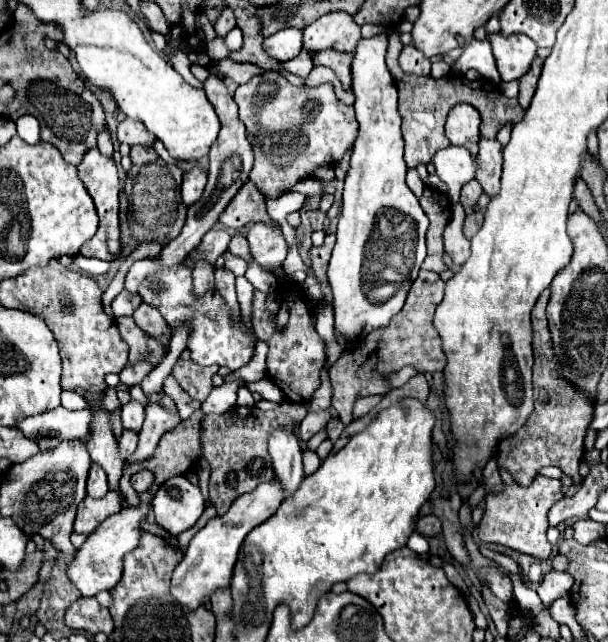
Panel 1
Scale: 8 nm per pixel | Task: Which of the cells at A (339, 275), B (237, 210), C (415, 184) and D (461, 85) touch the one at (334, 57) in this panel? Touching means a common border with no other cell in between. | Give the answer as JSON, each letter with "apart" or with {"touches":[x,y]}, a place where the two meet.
{"A":{"touches":[349,71]},"B":"apart","C":"apart","D":"apart"}

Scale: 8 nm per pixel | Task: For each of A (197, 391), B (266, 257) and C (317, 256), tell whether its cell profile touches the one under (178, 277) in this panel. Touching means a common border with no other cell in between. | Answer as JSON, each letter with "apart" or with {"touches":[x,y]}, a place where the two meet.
{"A":{"touches":[203,364]},"B":"apart","C":"apart"}

